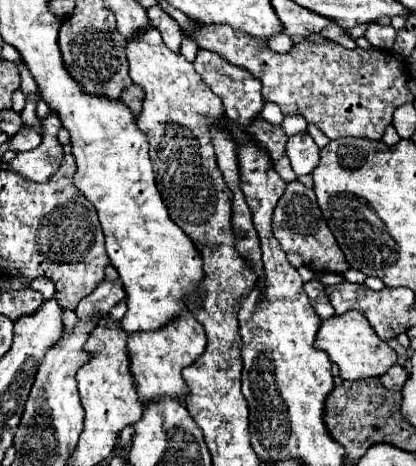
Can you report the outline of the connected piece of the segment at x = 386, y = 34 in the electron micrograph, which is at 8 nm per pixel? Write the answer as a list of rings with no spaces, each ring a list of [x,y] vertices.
[[[368,24],[368,30],[364,36],[374,47],[380,50],[390,50],[396,40],[396,30],[392,26]]]

